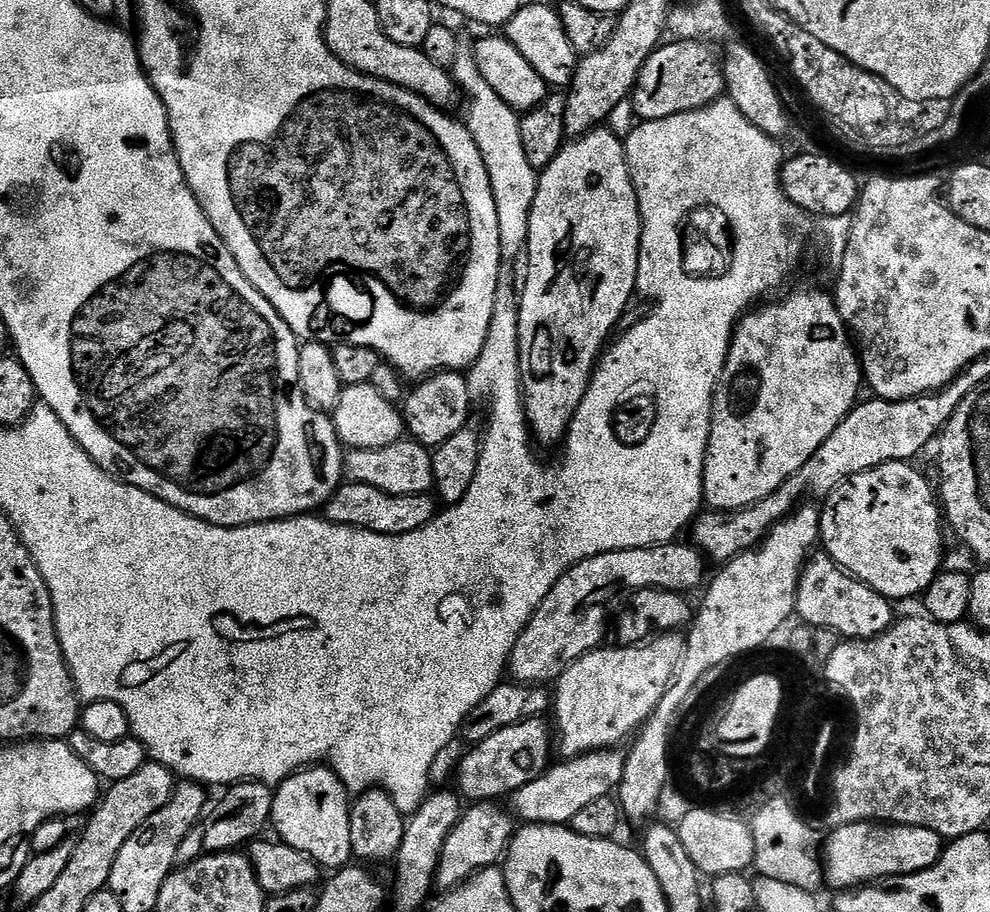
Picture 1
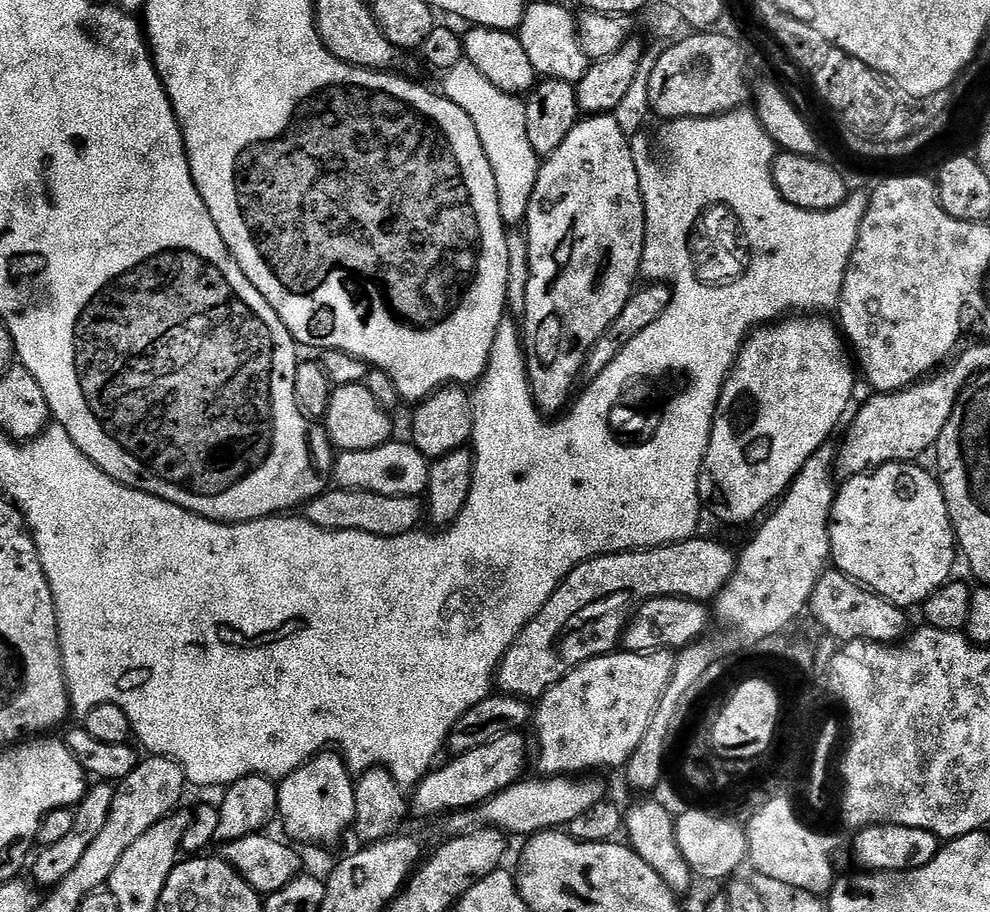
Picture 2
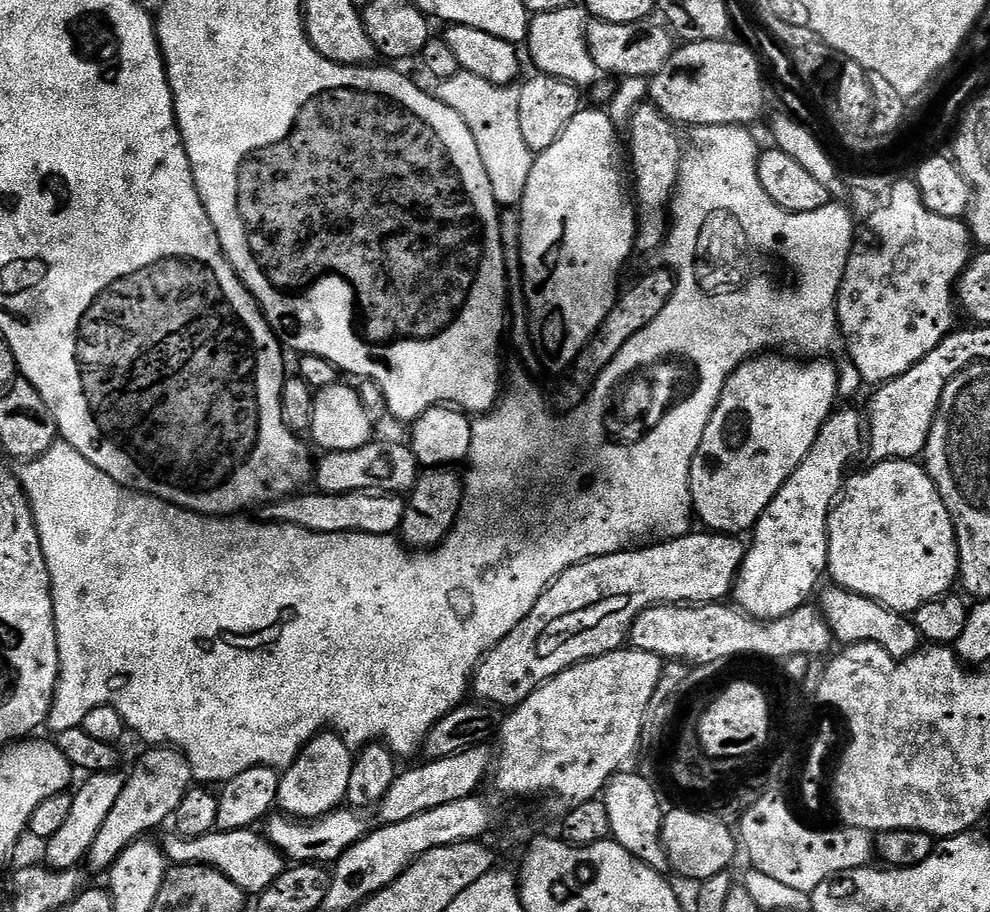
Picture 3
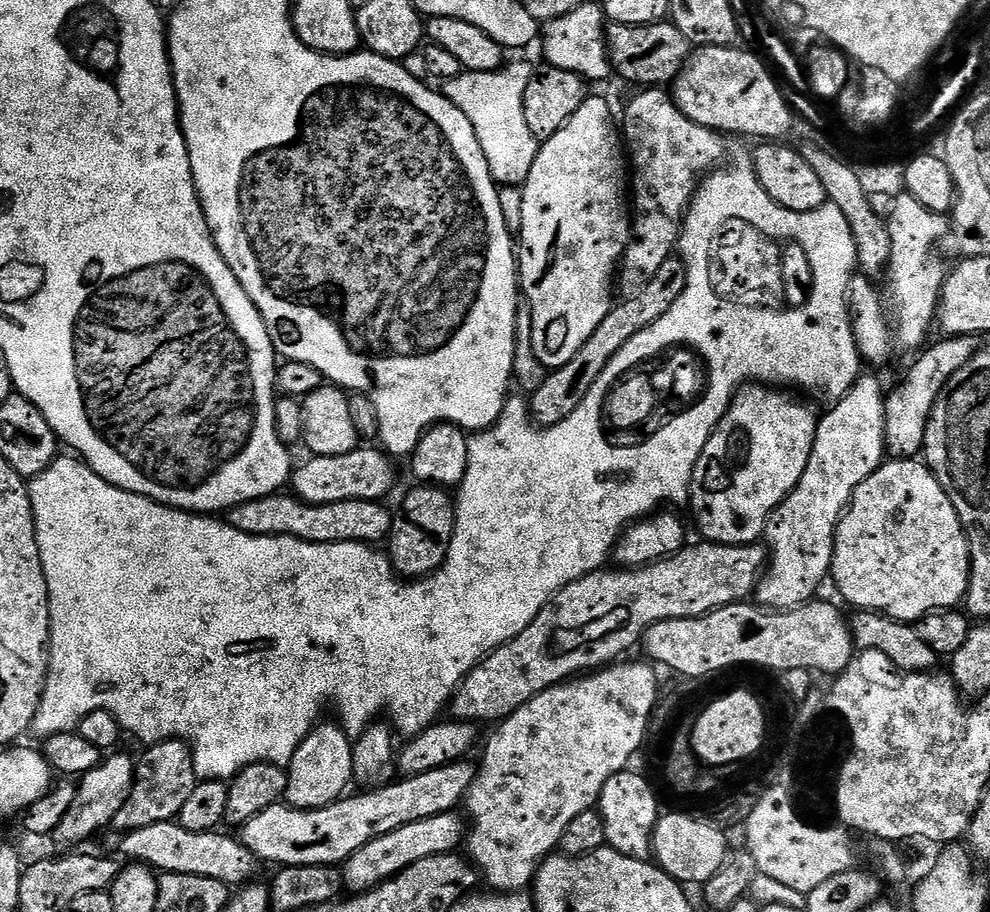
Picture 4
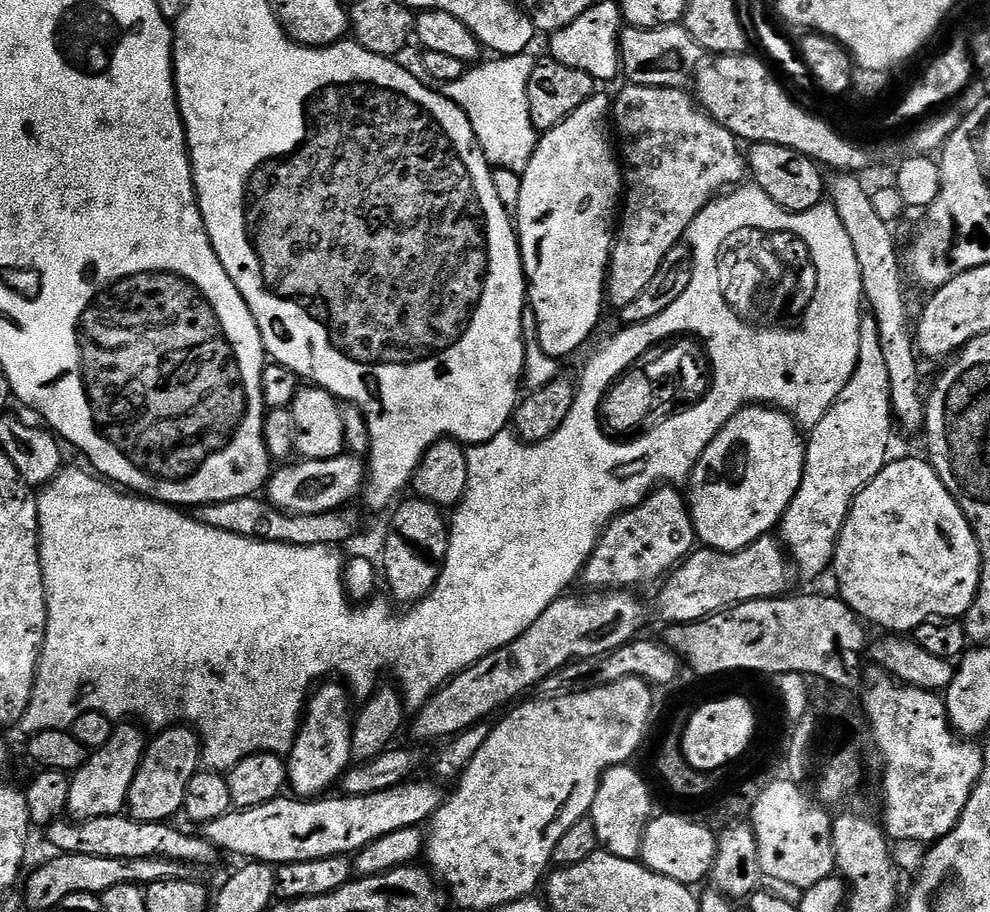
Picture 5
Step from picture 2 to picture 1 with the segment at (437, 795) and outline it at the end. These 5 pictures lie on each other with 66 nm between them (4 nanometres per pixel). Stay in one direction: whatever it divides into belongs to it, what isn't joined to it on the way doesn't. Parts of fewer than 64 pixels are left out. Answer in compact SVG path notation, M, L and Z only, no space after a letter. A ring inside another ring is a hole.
M544 718L523 720L514 726L506 726L506 730L498 730L498 734L490 734L490 738L480 744L471 745L460 764L460 773L456 776L461 797L468 802L496 802L501 799L499 796L511 797L512 793L526 786L526 782L534 782L534 778L541 776L554 760L554 732L549 721L548 724L546 721Z

